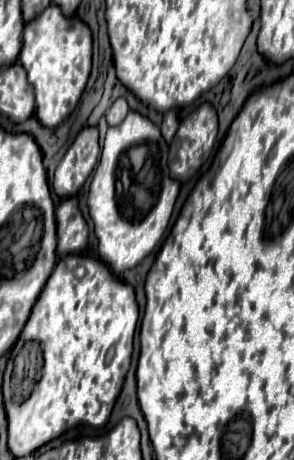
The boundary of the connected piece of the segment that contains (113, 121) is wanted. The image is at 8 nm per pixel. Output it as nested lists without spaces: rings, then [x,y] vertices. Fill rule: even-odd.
[[[119,97],[113,105],[111,105],[111,109],[107,111],[107,123],[109,125],[119,125],[123,119],[125,119],[125,115],[129,113],[129,105],[127,105],[127,101],[123,99],[123,97]]]

